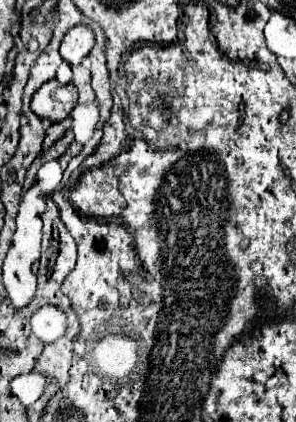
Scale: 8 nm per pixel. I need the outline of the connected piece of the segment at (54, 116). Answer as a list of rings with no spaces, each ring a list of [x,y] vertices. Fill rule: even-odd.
[[[50,80],[42,84],[40,90],[32,96],[30,106],[38,118],[62,122],[76,106],[76,96],[68,90],[68,86],[60,86],[58,80]]]

